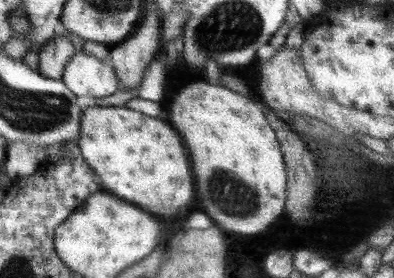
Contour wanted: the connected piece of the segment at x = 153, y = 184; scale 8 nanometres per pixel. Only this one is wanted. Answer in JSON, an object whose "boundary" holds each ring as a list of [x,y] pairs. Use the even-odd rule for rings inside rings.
{"boundary":[[[94,105],[82,110],[80,118],[80,136],[77,145],[90,169],[100,176],[100,186],[126,200],[138,208],[158,216],[158,218],[176,218],[182,206],[194,196],[194,178],[188,158],[187,147],[182,144],[182,136],[172,128],[170,122],[160,120],[146,113],[132,110],[126,106]]]}

